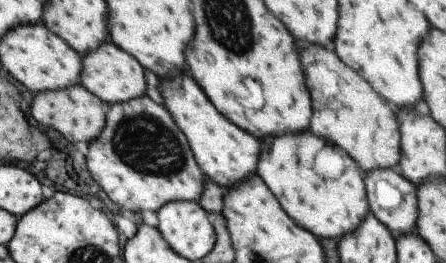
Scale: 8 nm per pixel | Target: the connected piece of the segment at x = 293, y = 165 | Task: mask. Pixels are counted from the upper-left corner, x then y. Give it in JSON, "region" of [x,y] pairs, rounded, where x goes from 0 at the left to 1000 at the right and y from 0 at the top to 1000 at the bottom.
{"region":[[[695,490],[666,510],[648,502],[635,517],[592,517],[583,532],[574,654],[619,745],[637,802],[711,905],[760,913],[774,886],[791,882],[830,802],[814,646],[767,563],[733,548],[715,517],[702,517]]]}

